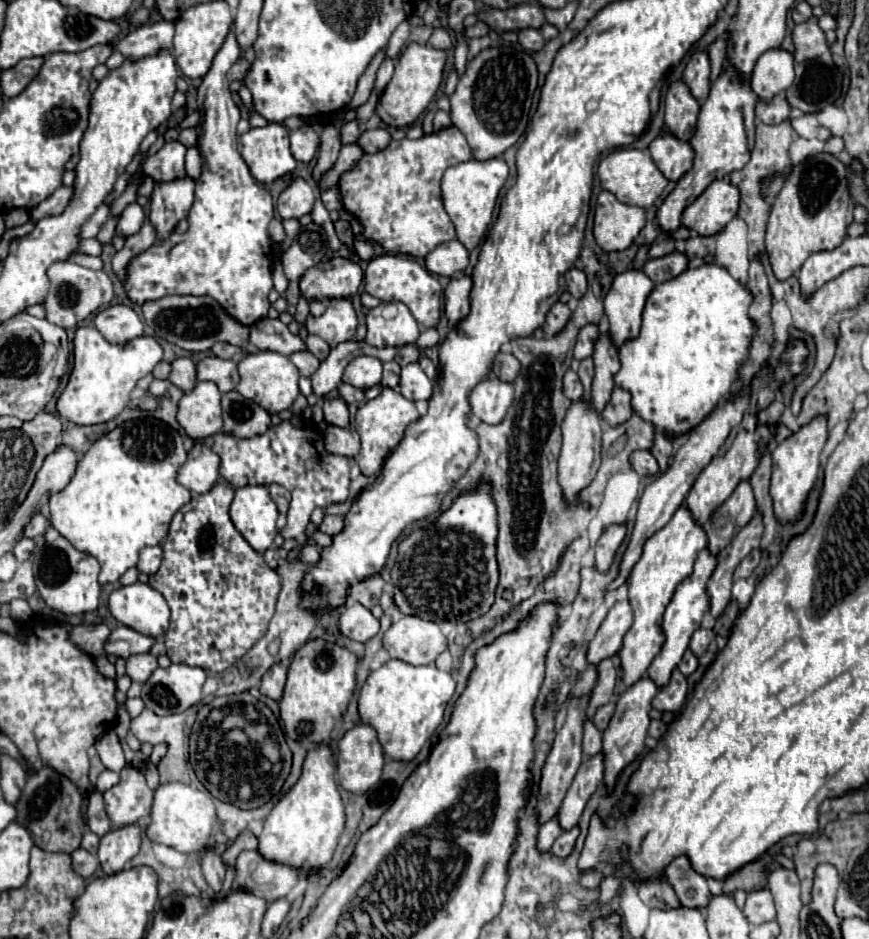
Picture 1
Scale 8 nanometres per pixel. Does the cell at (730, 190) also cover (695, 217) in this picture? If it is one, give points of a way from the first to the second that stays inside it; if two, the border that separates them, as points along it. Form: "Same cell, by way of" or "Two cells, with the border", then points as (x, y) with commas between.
Same cell, by way of (727, 203), (716, 210)

